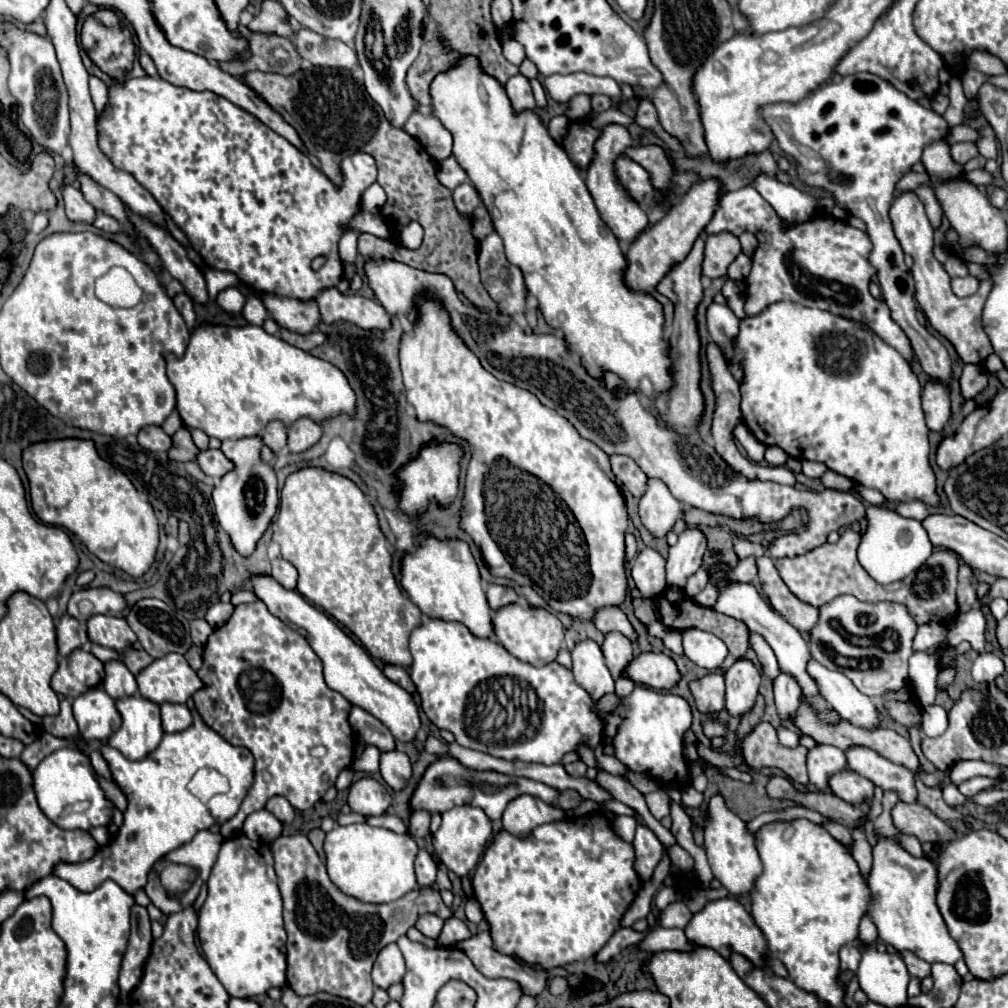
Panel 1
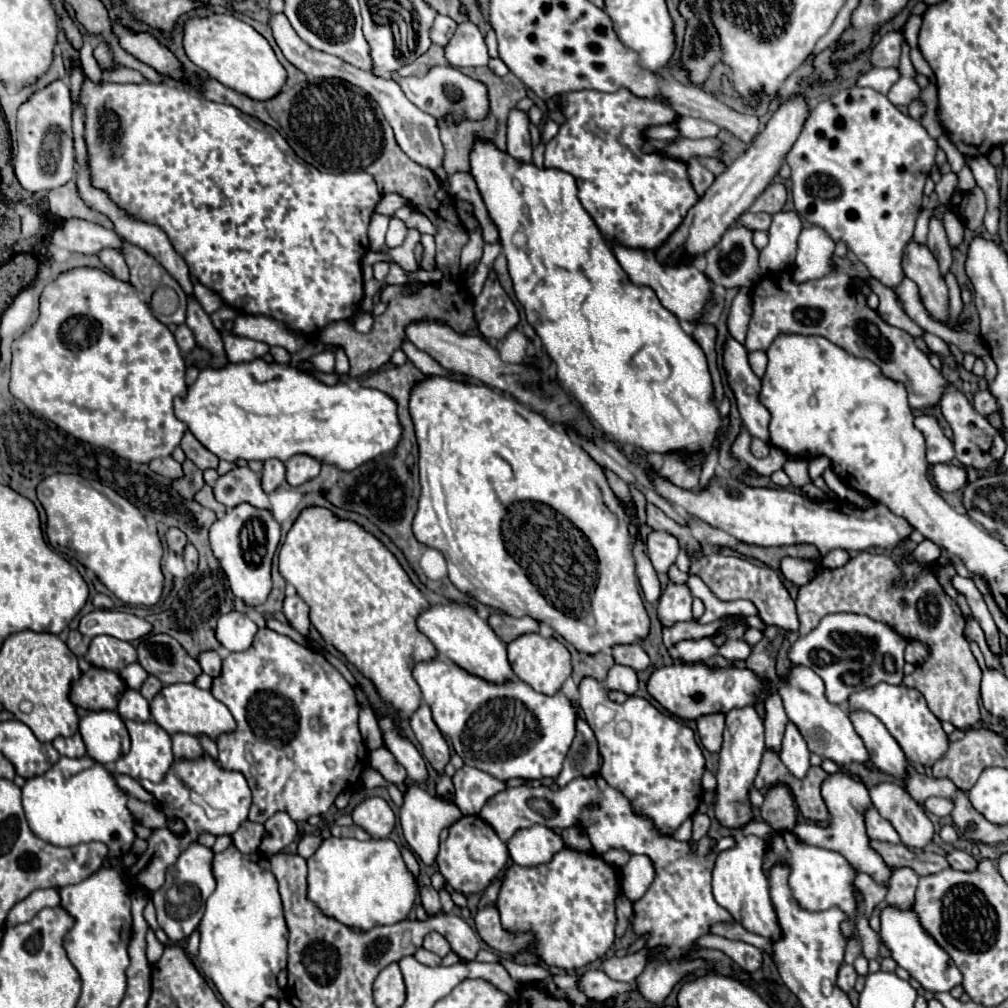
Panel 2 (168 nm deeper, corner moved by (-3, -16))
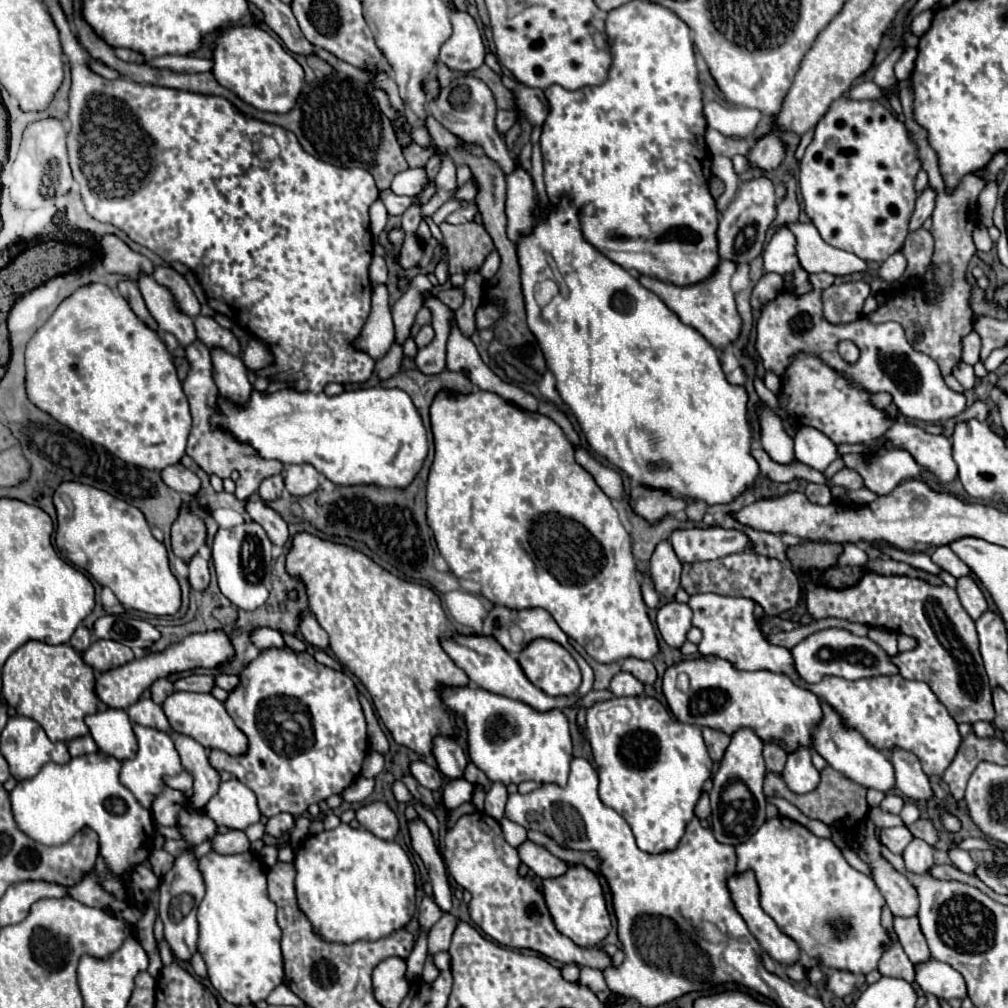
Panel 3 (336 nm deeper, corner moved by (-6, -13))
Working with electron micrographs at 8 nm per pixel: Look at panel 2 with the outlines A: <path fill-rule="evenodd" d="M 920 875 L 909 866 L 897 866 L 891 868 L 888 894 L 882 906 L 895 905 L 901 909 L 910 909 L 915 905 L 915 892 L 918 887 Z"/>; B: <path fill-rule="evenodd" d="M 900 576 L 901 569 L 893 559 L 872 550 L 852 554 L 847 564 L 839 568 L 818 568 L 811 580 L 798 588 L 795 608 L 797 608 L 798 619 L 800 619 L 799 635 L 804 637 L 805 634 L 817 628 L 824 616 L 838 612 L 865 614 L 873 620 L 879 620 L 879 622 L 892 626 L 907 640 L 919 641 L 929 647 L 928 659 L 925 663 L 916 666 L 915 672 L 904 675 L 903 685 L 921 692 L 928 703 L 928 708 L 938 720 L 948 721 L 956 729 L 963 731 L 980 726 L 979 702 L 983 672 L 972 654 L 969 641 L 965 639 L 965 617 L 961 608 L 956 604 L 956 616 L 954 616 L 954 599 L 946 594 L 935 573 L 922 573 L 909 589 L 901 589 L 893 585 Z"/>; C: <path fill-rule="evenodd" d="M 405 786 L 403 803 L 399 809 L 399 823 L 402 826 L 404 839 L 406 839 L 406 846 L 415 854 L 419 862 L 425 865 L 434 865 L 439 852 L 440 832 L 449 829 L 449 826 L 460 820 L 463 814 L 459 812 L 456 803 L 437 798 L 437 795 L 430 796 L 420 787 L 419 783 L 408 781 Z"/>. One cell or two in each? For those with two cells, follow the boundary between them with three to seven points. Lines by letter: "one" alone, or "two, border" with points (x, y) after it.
A: one
B: one
C: one

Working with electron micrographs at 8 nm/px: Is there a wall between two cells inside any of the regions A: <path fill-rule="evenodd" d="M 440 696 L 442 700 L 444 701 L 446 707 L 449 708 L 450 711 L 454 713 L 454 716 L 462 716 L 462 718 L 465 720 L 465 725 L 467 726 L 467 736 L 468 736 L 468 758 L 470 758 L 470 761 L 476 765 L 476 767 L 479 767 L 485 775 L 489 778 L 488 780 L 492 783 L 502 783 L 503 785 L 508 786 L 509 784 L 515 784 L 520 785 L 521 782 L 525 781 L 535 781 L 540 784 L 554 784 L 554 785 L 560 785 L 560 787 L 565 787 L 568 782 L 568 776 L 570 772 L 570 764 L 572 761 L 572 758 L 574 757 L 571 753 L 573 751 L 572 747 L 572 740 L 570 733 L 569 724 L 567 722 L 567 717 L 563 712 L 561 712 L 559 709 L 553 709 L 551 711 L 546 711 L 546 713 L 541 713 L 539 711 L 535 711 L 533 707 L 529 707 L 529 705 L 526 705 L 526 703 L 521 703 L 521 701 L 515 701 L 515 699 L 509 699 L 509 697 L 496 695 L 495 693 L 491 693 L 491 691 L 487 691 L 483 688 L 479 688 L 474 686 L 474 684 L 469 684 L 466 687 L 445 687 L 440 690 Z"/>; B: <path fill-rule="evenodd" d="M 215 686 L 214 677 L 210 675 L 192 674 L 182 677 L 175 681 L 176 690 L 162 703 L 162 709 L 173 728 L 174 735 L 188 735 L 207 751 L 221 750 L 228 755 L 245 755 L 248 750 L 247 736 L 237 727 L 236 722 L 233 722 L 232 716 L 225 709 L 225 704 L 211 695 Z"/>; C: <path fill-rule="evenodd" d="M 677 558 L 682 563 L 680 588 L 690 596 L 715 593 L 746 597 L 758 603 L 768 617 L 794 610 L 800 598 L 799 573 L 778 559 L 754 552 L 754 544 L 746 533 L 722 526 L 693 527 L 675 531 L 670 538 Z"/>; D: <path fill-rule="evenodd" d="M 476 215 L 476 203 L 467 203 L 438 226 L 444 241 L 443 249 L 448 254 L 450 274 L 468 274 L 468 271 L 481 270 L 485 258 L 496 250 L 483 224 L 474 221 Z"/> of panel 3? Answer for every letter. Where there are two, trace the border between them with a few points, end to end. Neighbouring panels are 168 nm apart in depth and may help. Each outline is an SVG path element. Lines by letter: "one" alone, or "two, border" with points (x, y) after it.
A: one
B: two, border (176, 690), (206, 692), (210, 694)
C: two, border (753, 552), (732, 552), (718, 558), (684, 562), (682, 564)
D: two, border (446, 220), (454, 224), (473, 220)

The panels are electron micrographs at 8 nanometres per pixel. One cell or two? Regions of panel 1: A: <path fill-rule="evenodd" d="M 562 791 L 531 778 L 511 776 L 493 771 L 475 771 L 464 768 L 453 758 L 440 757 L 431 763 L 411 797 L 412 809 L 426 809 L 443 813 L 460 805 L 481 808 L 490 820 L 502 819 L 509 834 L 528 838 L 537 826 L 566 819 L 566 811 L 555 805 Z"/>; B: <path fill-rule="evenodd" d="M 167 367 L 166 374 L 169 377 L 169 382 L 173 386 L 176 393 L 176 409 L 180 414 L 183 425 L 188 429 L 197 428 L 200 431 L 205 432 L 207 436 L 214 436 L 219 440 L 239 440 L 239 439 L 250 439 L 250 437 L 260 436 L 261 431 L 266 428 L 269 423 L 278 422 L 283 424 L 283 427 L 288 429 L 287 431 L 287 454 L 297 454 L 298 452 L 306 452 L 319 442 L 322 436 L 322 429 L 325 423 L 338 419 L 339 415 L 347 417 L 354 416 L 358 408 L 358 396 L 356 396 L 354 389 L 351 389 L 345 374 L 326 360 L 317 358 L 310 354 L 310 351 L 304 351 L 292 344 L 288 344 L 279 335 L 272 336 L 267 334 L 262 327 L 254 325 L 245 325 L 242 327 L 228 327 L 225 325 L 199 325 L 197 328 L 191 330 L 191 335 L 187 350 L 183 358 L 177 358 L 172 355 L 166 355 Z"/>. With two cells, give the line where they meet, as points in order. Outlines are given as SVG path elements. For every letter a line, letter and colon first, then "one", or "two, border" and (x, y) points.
A: two, border (554, 804), (532, 795), (518, 795), (504, 808), (502, 818)
B: two, border (322, 426), (310, 419), (302, 418), (287, 428)

